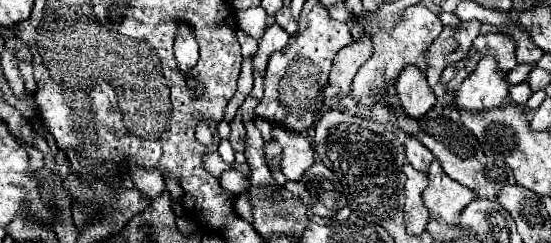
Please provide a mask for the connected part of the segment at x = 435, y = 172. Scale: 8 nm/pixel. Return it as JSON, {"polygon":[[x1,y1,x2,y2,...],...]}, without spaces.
{"polygon":[[433,161,427,175,429,185,423,191,423,203,429,211,429,217,447,225,459,223,463,209,477,197,475,191,449,179,437,161]]}

